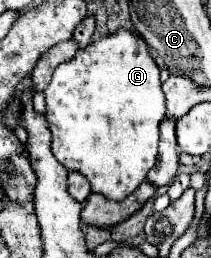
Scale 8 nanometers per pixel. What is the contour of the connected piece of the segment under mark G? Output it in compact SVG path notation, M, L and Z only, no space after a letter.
M118 29L106 37L102 37L100 41L94 41L90 43L88 47L84 49L78 49L76 55L68 61L68 63L62 63L56 71L54 71L54 77L52 77L52 83L46 87L44 91L44 97L46 97L46 119L50 123L50 131L52 131L52 151L56 155L56 159L70 171L80 171L92 185L92 191L94 193L102 193L106 195L108 199L112 201L122 201L124 197L128 197L130 193L134 193L134 189L146 179L146 173L154 167L156 163L156 155L158 155L158 125L160 121L164 119L166 115L166 107L164 107L164 93L160 89L160 69L156 65L156 61L152 59L150 51L148 51L148 45L146 41L134 33L134 31L128 31L128 29Z

